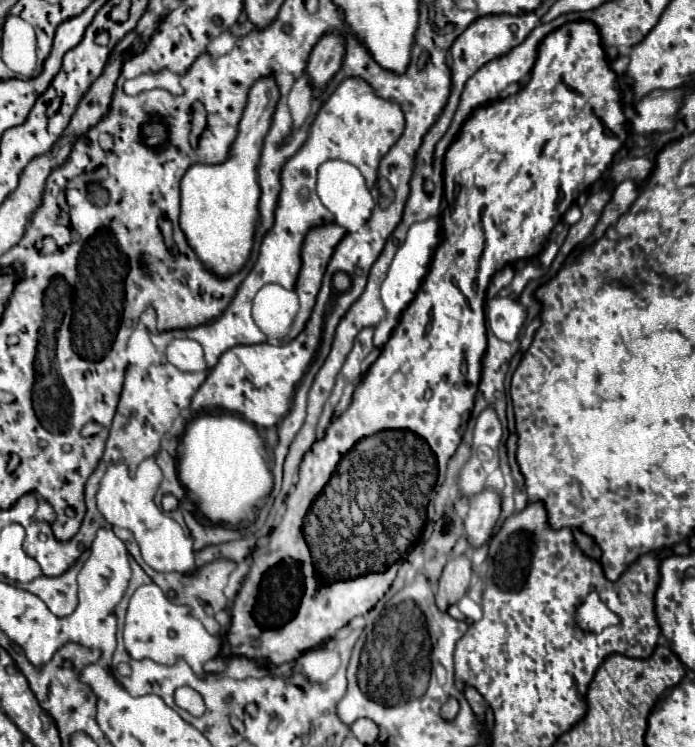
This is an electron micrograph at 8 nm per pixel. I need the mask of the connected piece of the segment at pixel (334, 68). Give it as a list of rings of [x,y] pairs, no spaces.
[[[325,33],[313,47],[307,73],[311,85],[321,89],[329,83],[329,79],[339,71],[345,55],[345,39],[339,33]]]

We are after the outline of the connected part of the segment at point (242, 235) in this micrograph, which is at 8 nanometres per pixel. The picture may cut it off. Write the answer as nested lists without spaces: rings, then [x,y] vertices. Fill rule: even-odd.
[[[273,75],[261,77],[249,91],[249,101],[239,123],[239,135],[231,147],[231,157],[223,165],[193,165],[181,181],[181,229],[197,257],[217,275],[237,273],[249,259],[253,233],[259,221],[257,163],[263,139],[271,127],[279,87]]]

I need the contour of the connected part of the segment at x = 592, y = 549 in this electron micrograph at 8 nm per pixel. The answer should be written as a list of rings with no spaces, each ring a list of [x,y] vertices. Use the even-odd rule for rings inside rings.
[[[575,529],[573,535],[575,535],[575,541],[577,541],[577,545],[583,549],[585,555],[589,555],[589,557],[593,557],[593,559],[599,559],[599,557],[601,557],[601,549],[599,549],[599,545],[595,543],[593,537],[589,537],[587,533],[583,533],[583,531],[579,531],[579,529]]]

